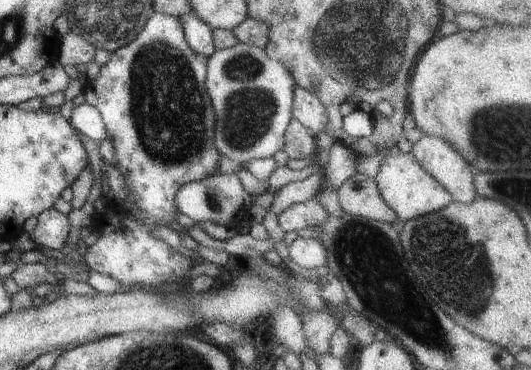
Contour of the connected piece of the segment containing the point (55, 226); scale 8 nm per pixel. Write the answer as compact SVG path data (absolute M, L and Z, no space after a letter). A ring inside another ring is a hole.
M51 207L37 216L36 225L29 236L36 246L61 249L66 241L68 231L67 214L60 213Z

